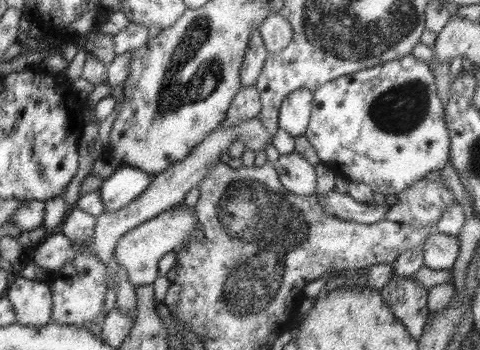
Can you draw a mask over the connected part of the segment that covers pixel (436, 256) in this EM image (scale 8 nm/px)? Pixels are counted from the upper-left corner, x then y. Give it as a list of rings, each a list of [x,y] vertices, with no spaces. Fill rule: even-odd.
[[[433,231],[424,240],[424,265],[434,270],[452,270],[459,253],[457,237],[451,237],[439,231]]]

